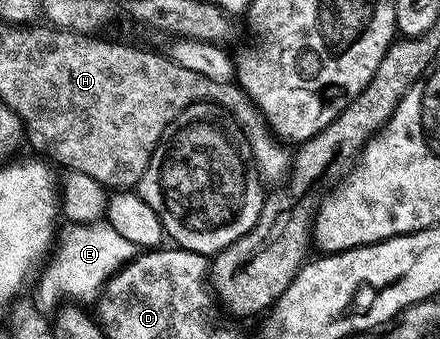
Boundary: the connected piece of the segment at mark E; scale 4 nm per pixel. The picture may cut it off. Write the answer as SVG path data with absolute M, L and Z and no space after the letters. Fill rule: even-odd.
M107 222L70 223L66 227L66 231L61 230L57 236L51 256L53 259L50 263L48 261L41 270L43 273L34 295L34 302L39 313L45 317L56 313L65 299L84 301L86 297L95 298L107 278L138 253L137 248Z

